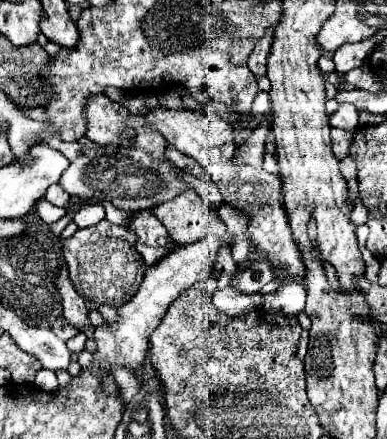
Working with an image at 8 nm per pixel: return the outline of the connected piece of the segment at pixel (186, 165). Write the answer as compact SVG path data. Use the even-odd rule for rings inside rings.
M167 145L167 147L165 147L165 157L167 157L177 169L181 169L181 171L185 171L185 173L205 175L205 171L201 171L201 165L199 165L195 159L183 155L183 153L177 151L173 145Z

